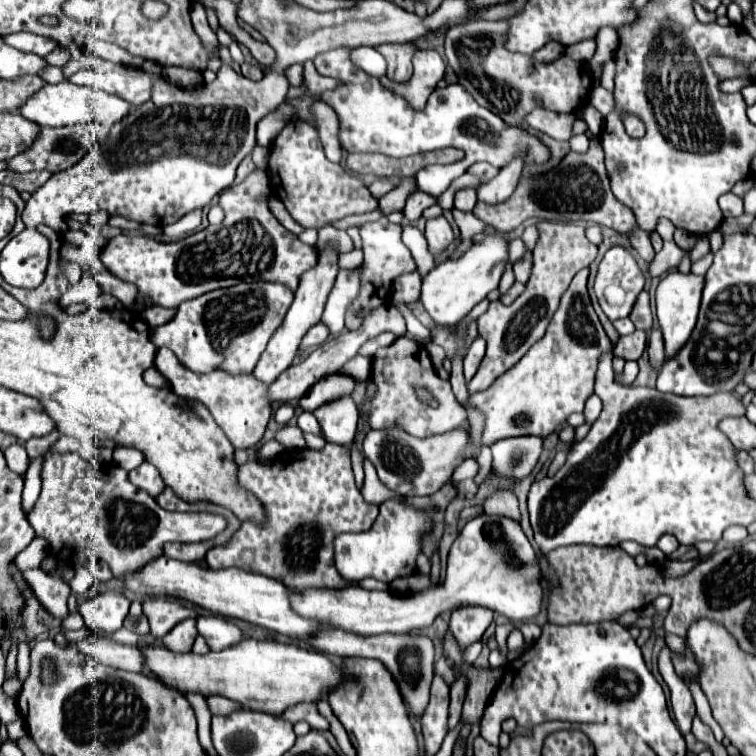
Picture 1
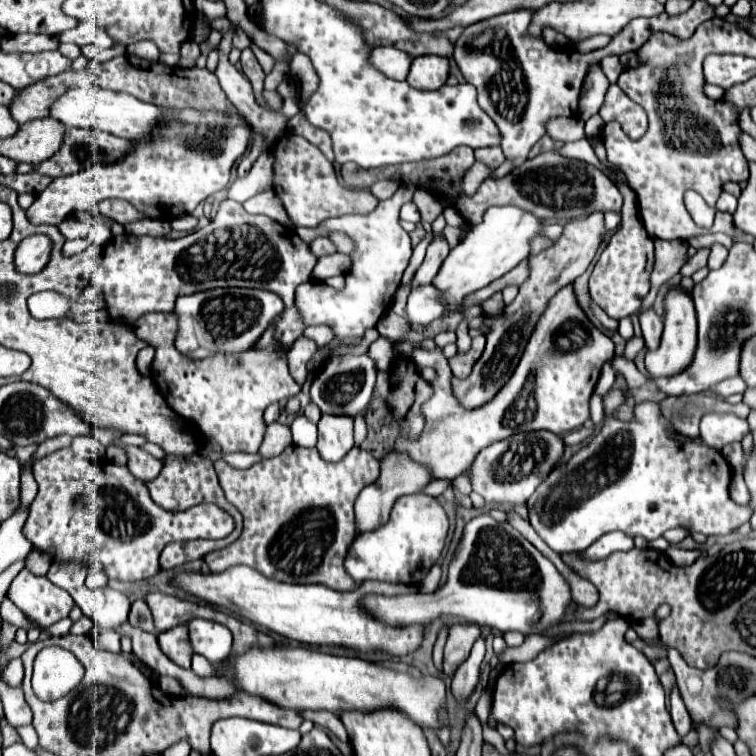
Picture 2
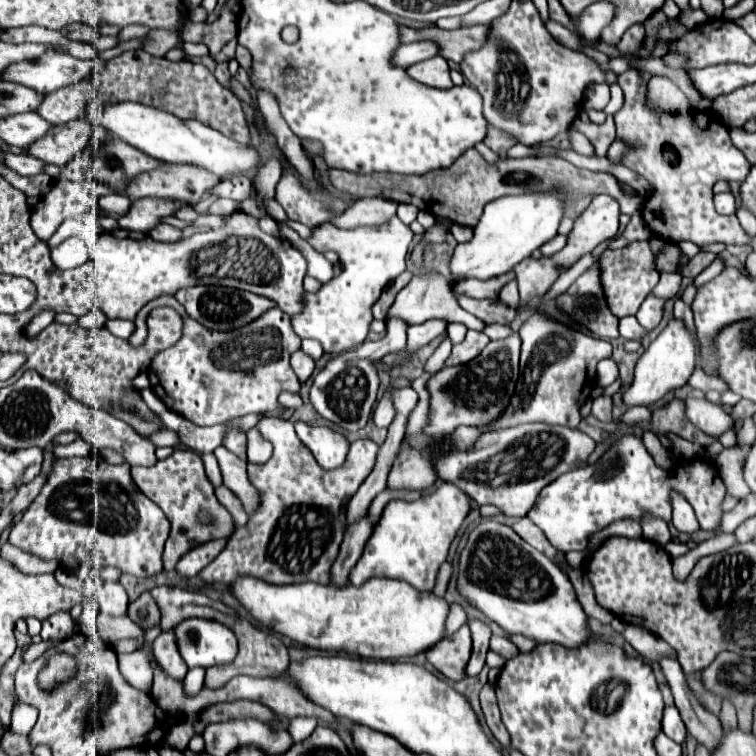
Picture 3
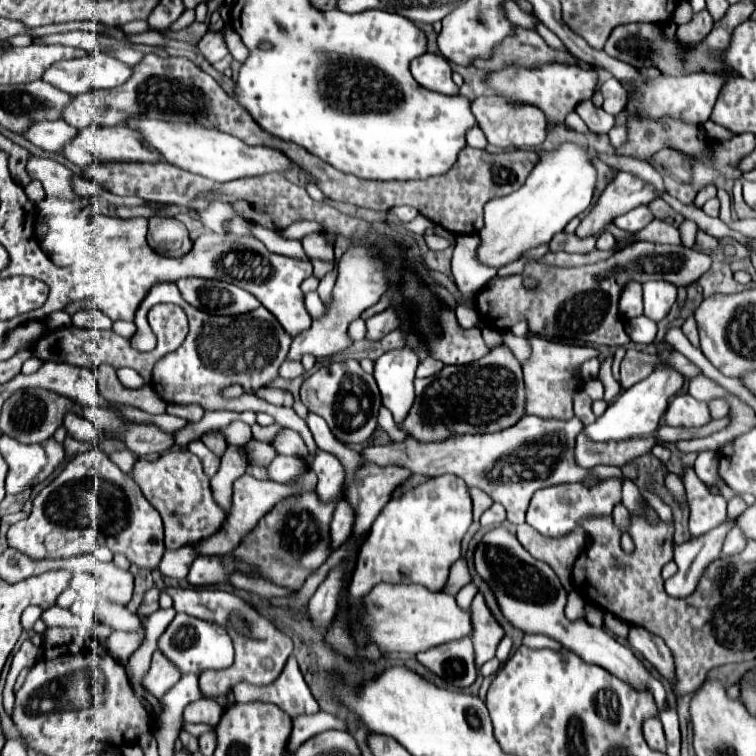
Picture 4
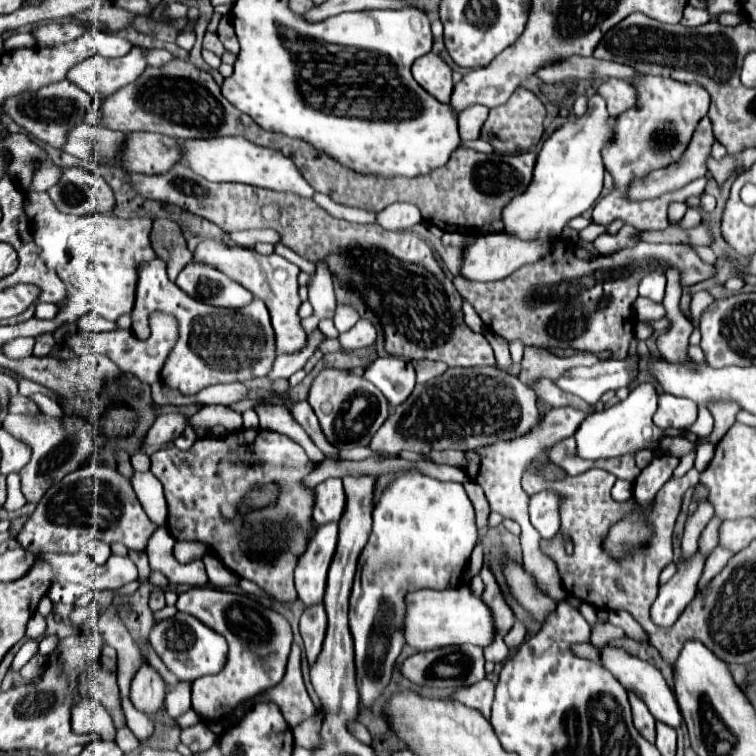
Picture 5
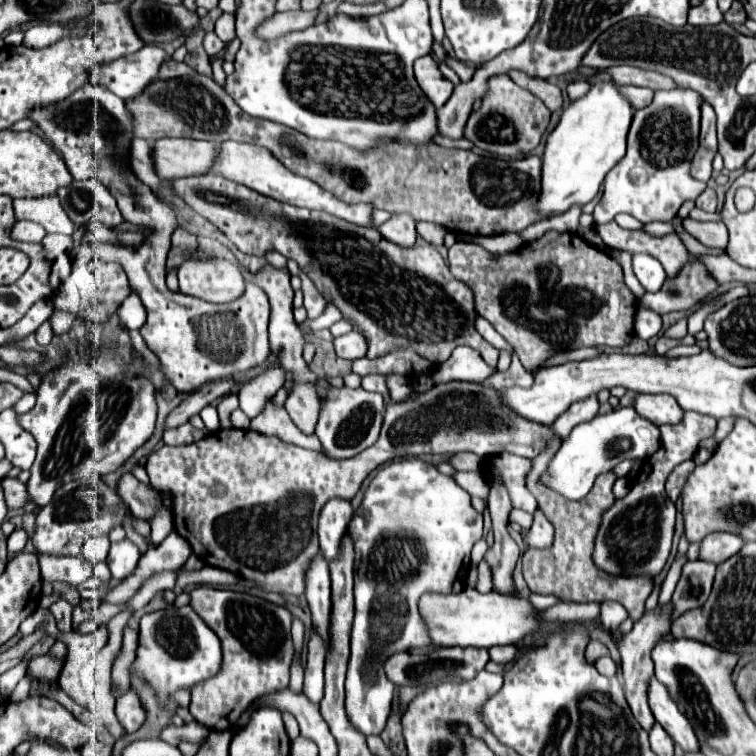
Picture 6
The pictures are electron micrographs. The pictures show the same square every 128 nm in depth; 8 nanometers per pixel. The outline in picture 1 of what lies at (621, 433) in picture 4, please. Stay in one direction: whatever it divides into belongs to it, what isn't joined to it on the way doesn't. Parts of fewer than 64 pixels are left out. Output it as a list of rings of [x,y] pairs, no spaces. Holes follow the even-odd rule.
[[[676,270],[676,272],[670,272],[666,278],[662,278],[656,288],[656,308],[658,308],[660,330],[664,334],[664,344],[666,344],[666,360],[670,360],[670,356],[676,356],[676,352],[684,348],[684,344],[688,342],[688,336],[692,334],[692,328],[696,326],[702,286],[704,286],[702,276],[680,274]]]

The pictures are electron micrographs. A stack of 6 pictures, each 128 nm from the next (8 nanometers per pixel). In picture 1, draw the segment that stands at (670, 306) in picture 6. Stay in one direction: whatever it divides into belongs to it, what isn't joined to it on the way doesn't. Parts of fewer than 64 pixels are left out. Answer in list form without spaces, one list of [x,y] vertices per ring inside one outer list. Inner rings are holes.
[[[620,244],[612,246],[604,254],[604,258],[602,258],[600,266],[598,266],[596,280],[594,280],[594,292],[596,292],[596,298],[598,298],[604,314],[612,322],[618,320],[618,318],[626,318],[632,312],[638,294],[644,290],[644,282],[646,282],[644,280],[644,274],[640,270],[636,258],[630,252],[630,246],[620,246]]]

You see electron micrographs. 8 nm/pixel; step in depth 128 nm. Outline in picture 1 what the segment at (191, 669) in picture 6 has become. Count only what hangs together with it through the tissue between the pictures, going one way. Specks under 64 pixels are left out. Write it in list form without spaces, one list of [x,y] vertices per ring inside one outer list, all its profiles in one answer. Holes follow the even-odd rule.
[[[202,616],[196,620],[196,628],[210,650],[224,650],[242,640],[240,628],[220,616]]]

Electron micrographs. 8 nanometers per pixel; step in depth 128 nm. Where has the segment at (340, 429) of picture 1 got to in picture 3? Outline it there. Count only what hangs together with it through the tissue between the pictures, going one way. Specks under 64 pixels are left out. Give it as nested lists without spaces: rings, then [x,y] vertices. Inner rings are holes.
[[[296,424],[298,438],[310,448],[316,462],[324,470],[334,470],[344,464],[348,454],[348,440],[328,428],[308,428],[306,424]]]

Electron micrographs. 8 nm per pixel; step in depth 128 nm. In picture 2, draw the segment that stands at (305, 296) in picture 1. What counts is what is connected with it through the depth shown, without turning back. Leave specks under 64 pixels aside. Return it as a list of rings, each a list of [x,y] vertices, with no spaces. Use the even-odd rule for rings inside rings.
[[[296,308],[284,310],[280,324],[276,324],[276,336],[280,338],[280,342],[290,348],[292,342],[302,336],[302,332],[304,332],[304,324],[302,324]]]

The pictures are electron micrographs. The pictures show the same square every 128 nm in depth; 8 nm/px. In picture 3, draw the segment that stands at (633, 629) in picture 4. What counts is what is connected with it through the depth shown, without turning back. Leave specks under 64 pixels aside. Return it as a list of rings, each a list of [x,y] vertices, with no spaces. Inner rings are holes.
[[[662,656],[658,660],[660,668],[662,668],[662,674],[672,690],[672,696],[674,696],[674,702],[676,702],[676,708],[688,728],[688,732],[692,736],[696,736],[696,740],[700,744],[704,744],[708,750],[714,746],[714,742],[718,742],[716,738],[720,736],[720,724],[718,724],[718,718],[710,712],[706,712],[696,696],[692,694],[692,690],[688,688],[688,682],[686,682],[686,676],[680,668],[680,664],[674,660],[674,658],[668,658],[668,656]]]

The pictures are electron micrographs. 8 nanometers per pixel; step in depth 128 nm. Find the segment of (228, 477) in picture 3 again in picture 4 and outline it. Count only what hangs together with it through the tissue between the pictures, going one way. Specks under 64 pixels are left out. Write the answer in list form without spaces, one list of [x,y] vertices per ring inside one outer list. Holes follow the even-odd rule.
[[[214,430],[206,432],[206,434],[202,436],[202,442],[204,442],[214,454],[218,454],[218,456],[222,456],[222,452],[228,448],[226,438],[224,438],[220,432],[214,432]],[[306,472],[296,484],[278,484],[272,480],[256,480],[254,476],[240,476],[240,480],[234,482],[234,496],[232,496],[231,510],[224,522],[224,528],[220,532],[216,532],[214,536],[210,536],[208,540],[196,542],[194,550],[200,556],[220,556],[220,554],[228,554],[232,552],[236,546],[240,546],[240,542],[244,540],[244,536],[248,532],[252,532],[250,528],[256,526],[260,522],[260,518],[264,518],[280,500],[290,498],[290,496],[298,496],[302,492],[310,492],[312,488],[316,488],[316,472]]]

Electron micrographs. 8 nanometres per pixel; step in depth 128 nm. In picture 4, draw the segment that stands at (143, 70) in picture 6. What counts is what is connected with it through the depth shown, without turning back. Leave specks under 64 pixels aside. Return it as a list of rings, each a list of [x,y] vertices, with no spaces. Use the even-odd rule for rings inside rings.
[[[94,52],[76,60],[56,62],[46,70],[42,80],[64,92],[84,94],[100,88],[116,88],[132,76],[132,68],[106,52]]]

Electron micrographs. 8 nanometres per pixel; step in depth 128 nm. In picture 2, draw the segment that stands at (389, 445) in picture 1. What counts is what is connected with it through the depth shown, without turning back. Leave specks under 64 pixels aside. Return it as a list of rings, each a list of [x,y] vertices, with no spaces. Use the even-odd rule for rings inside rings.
[[[388,452],[384,458],[382,458],[382,464],[380,464],[380,478],[366,486],[358,500],[356,500],[356,532],[368,532],[368,530],[376,530],[380,526],[384,526],[388,522],[388,514],[392,510],[392,504],[404,496],[404,494],[416,494],[422,490],[422,486],[426,486],[430,482],[430,476],[428,476],[428,470],[416,462],[412,462],[408,456],[404,454],[398,454],[398,452]]]

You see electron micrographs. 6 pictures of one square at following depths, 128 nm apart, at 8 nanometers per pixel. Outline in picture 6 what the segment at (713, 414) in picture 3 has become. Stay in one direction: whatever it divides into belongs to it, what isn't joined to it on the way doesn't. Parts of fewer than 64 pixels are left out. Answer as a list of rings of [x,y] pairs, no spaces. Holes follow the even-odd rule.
[[[636,394],[634,404],[636,412],[650,420],[652,424],[678,424],[682,418],[682,408],[668,394]]]

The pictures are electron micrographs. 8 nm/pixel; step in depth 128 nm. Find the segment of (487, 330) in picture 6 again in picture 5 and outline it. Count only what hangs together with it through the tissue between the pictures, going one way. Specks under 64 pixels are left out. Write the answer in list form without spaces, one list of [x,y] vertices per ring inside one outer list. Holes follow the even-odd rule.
[[[464,300],[464,322],[474,330],[474,332],[482,332],[484,330],[484,322],[480,320],[480,316],[476,314],[476,310]]]

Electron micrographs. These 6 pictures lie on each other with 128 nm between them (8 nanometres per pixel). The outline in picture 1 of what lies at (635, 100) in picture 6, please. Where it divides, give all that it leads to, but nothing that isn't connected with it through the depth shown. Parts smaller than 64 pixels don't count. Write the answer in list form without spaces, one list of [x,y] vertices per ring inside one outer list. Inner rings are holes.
[[[602,86],[592,88],[592,92],[590,92],[590,102],[596,106],[596,110],[598,110],[602,116],[608,116],[608,112],[612,112],[612,108],[616,108],[616,100],[614,100],[612,92],[604,90]],[[622,112],[622,120],[624,120],[624,126],[626,126],[628,136],[632,136],[632,138],[644,136],[644,122],[638,116],[632,116],[632,114]]]

